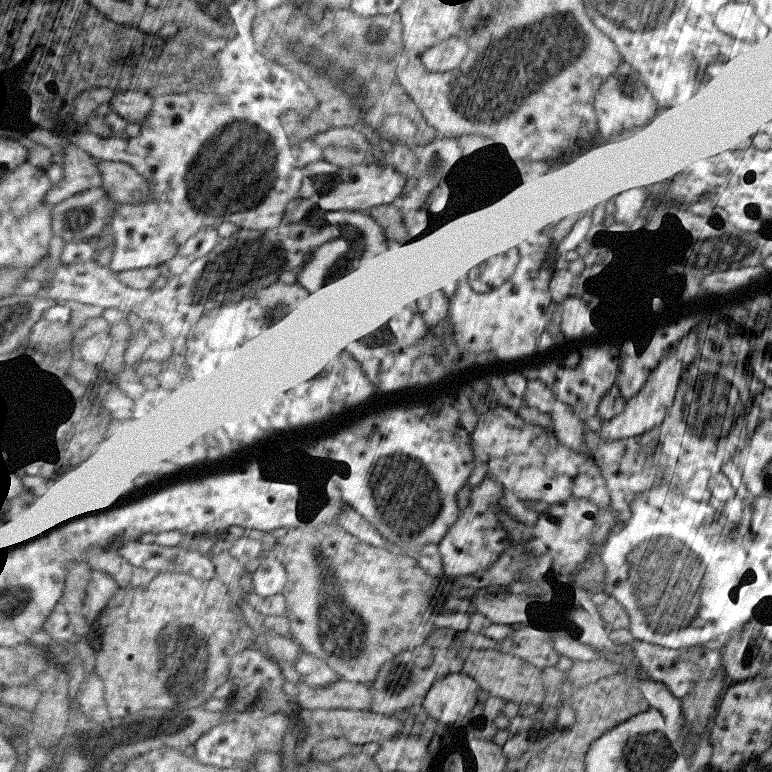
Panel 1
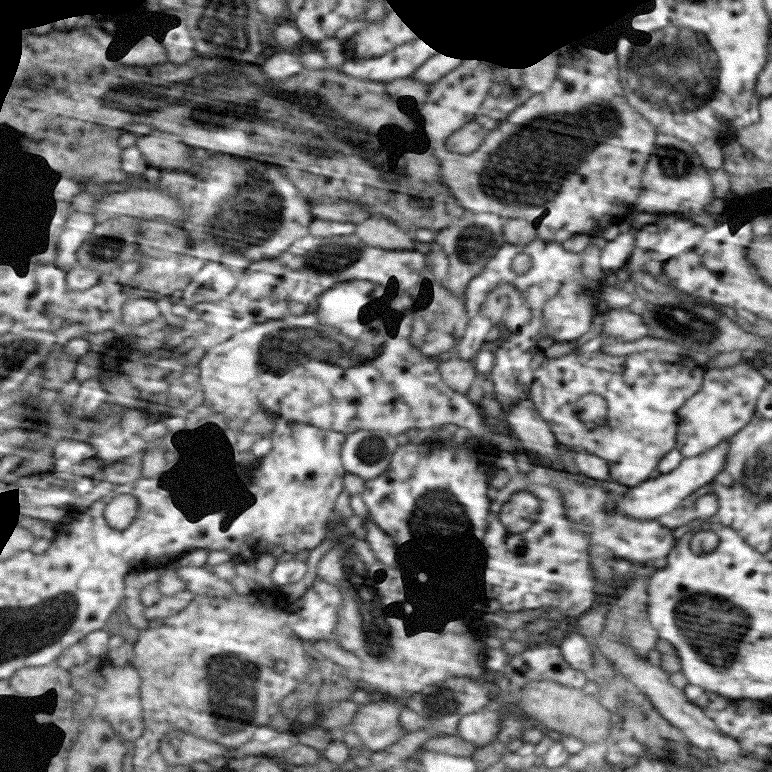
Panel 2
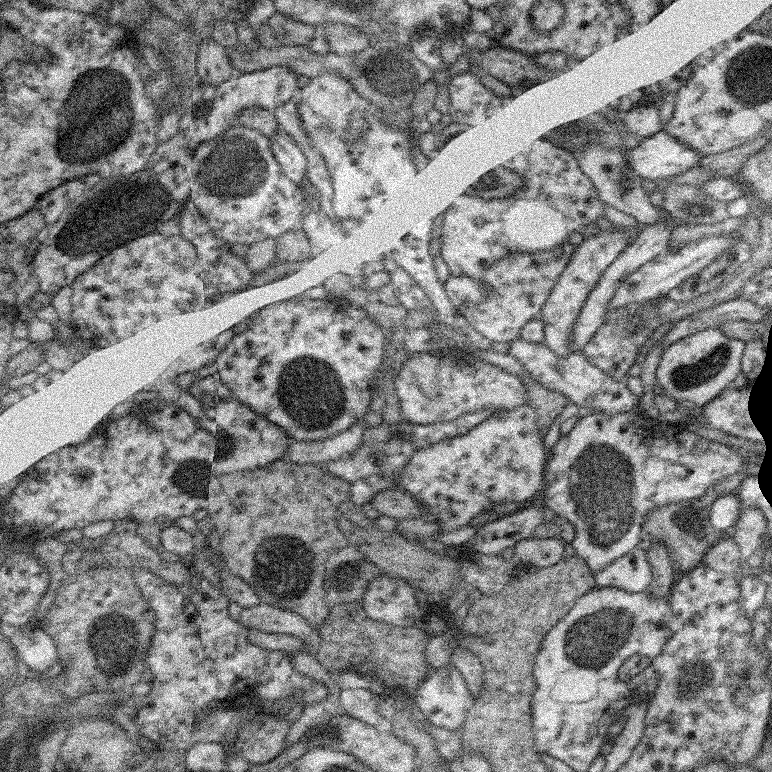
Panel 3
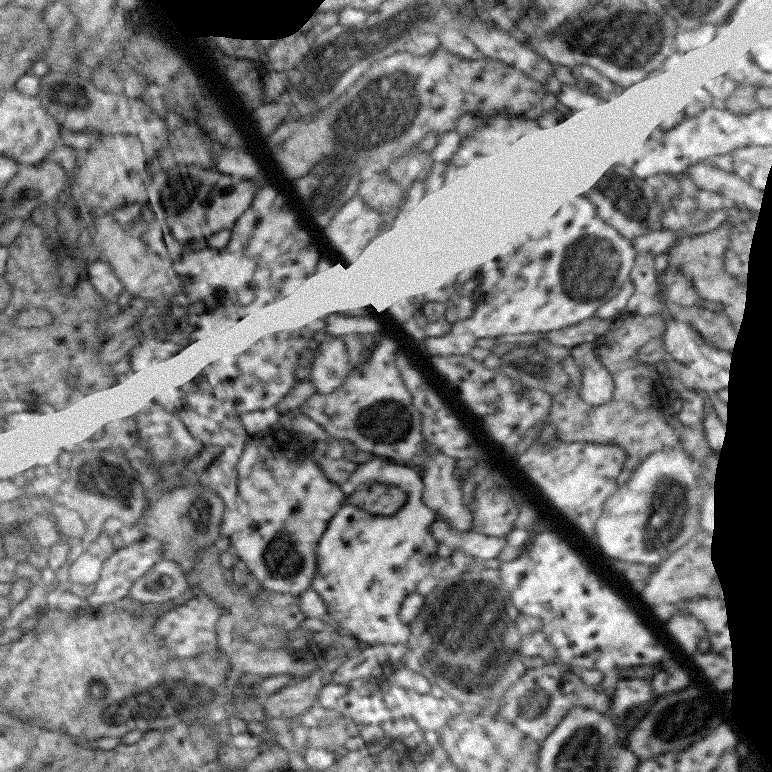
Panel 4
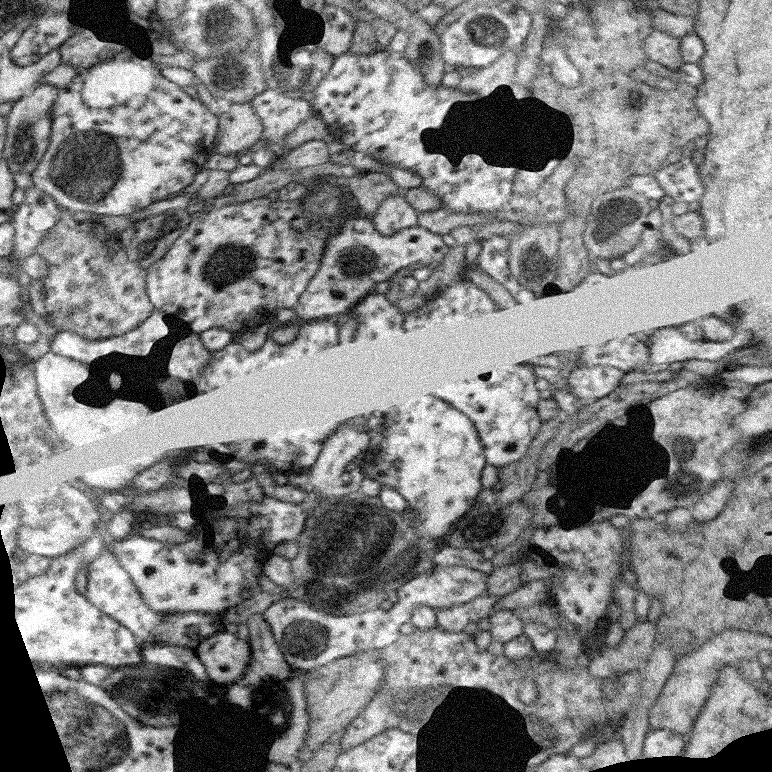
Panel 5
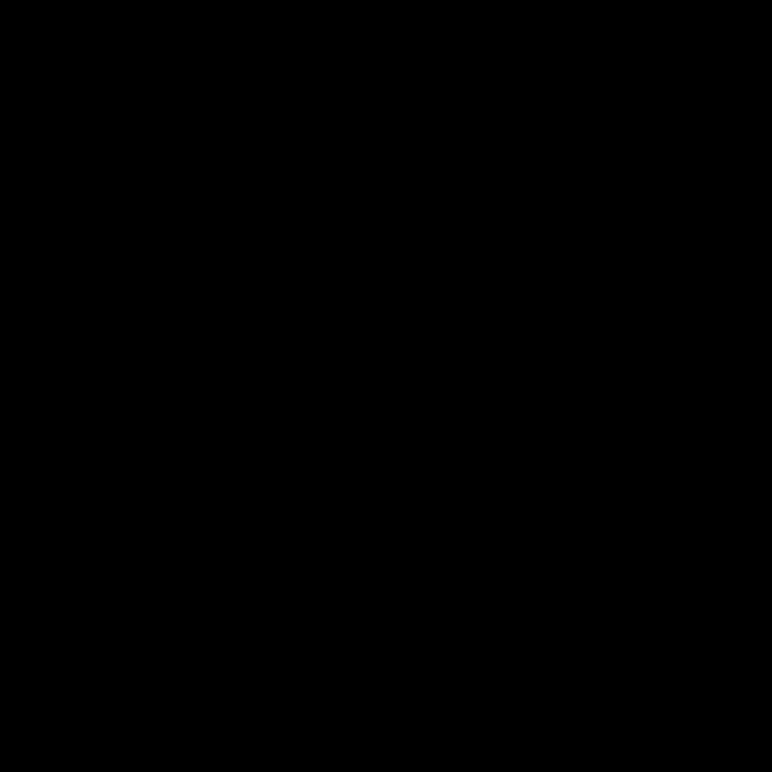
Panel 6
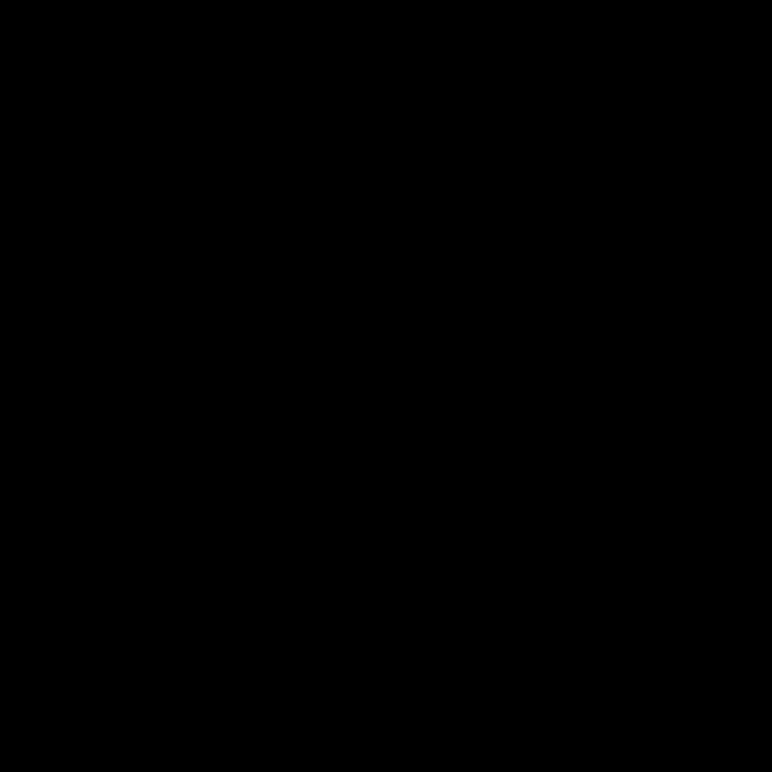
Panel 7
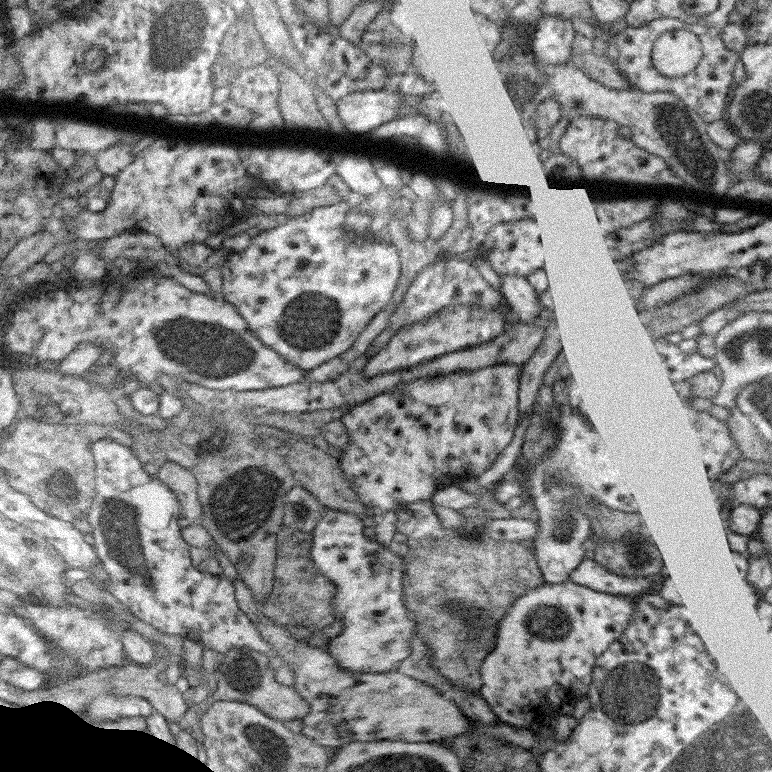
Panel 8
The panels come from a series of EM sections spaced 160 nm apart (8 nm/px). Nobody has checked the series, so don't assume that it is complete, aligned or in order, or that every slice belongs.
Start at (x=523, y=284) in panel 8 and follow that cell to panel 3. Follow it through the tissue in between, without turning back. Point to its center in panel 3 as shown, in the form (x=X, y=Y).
(x=571, y=375)

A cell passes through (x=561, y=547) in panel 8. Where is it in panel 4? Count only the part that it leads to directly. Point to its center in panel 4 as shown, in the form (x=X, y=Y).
(x=623, y=625)

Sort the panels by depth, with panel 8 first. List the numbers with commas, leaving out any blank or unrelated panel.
8, 3, 1, 2, 4, 5

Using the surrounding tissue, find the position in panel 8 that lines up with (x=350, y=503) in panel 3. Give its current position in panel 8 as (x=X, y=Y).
(x=324, y=440)

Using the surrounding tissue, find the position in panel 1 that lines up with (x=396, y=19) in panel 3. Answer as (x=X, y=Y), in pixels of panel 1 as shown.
(x=516, y=121)

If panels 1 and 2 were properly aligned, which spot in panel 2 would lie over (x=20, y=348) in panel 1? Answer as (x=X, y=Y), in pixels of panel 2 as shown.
(x=26, y=383)

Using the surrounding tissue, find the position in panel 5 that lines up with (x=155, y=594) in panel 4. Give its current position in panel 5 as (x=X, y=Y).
(x=620, y=385)

